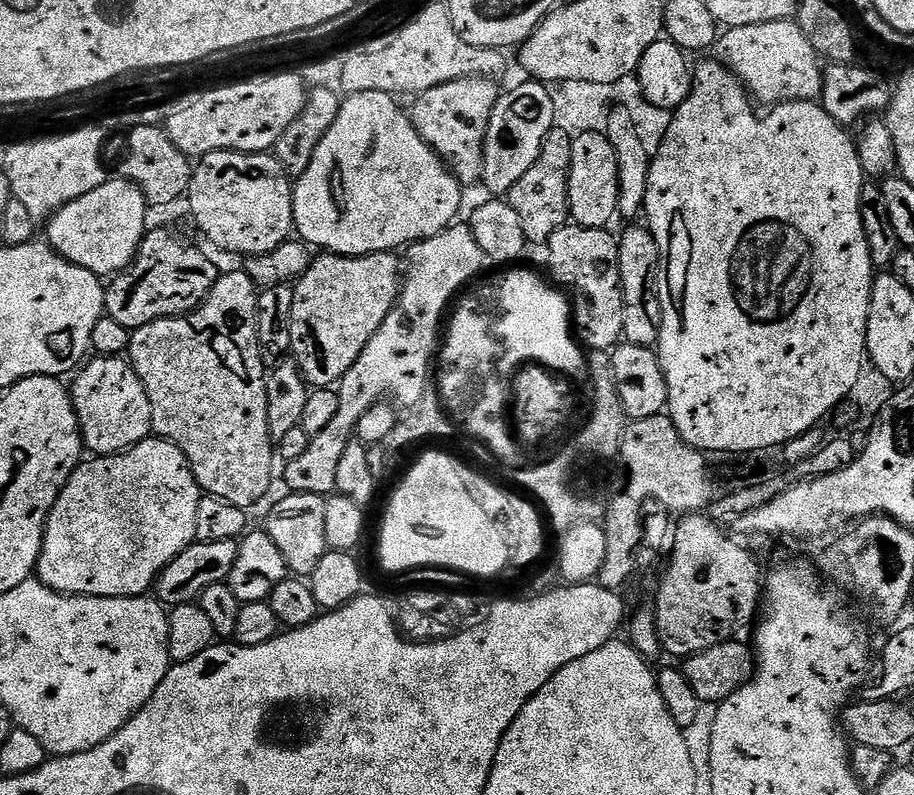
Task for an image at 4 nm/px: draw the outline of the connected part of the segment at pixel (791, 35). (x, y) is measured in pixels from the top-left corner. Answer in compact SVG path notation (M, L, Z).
M793 19L725 29L714 45L714 52L739 77L745 89L768 106L788 100L816 100L822 95L820 58Z

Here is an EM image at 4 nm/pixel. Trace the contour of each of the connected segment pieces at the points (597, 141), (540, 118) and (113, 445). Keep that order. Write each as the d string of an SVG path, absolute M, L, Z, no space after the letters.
M586 132L572 136L572 153L568 171L568 211L571 219L582 228L608 228L612 219L617 219L619 206L618 158L605 133Z
M526 80L526 83L520 84L497 97L494 110L490 114L490 122L486 130L484 139L484 165L480 180L489 188L489 193L506 194L534 166L538 154L542 150L542 142L552 131L555 122L554 104L551 89L541 81Z
M102 355L92 359L75 373L76 381L70 384L72 405L80 423L80 437L89 453L119 456L153 435L150 398L127 359Z

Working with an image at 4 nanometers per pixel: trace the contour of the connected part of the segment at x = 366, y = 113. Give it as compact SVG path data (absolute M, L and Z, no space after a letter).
M387 92L351 93L341 103L338 118L326 130L322 142L318 142L310 166L295 181L292 222L299 239L313 249L320 248L316 250L337 256L392 252L438 234L459 217L456 215L460 212L460 181L420 137L411 115L392 100L395 99Z

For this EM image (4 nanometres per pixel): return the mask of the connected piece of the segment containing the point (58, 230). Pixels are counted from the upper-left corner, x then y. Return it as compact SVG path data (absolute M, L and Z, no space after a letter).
M127 178L119 179L105 179L98 190L90 190L90 194L82 194L82 198L53 212L46 224L47 243L59 256L101 278L124 271L135 260L140 239L149 227L150 205L144 199L142 190Z

